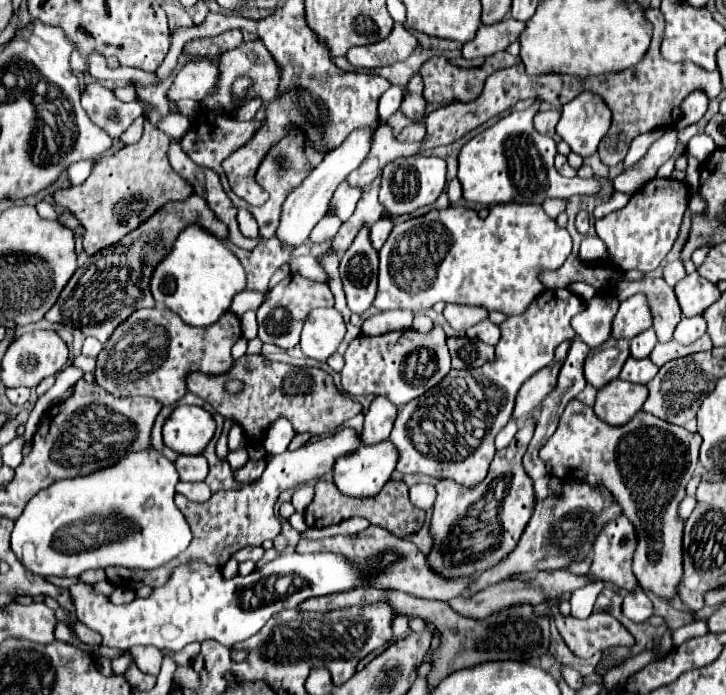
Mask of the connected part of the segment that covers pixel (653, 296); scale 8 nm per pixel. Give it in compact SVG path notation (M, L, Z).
M643 275L641 281L621 281L617 285L617 297L631 297L643 293L653 313L653 329L659 343L667 343L673 337L677 323L681 321L681 309L675 291L663 281L663 277Z

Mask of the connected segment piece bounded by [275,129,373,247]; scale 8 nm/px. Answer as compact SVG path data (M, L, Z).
M373 129L353 131L347 137L347 141L343 141L337 149L329 151L325 155L325 159L309 173L309 177L305 177L305 181L297 189L293 189L293 193L289 193L289 197L285 199L285 205L281 209L281 219L279 219L279 227L277 227L277 233L275 233L275 237L281 241L283 247L299 247L309 239L311 229L327 213L329 199L331 199L333 191L337 189L337 185L341 181L345 181L345 177L353 169L357 169L361 165L361 161L365 159L369 145L371 145L371 137L373 137Z

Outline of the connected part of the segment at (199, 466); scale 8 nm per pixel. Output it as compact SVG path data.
M179 455L175 467L181 481L205 481L209 473L209 463L203 455Z

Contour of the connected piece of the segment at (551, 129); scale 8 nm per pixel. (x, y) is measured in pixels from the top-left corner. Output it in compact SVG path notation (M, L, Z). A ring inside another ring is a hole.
M557 109L539 111L539 113L535 115L535 129L537 129L541 135L547 135L547 137L551 137L555 143L559 143L561 137L557 137L557 133L555 133L557 121L559 121L559 111L557 111Z

